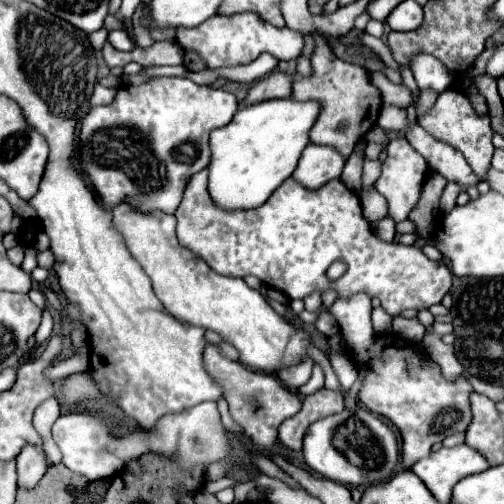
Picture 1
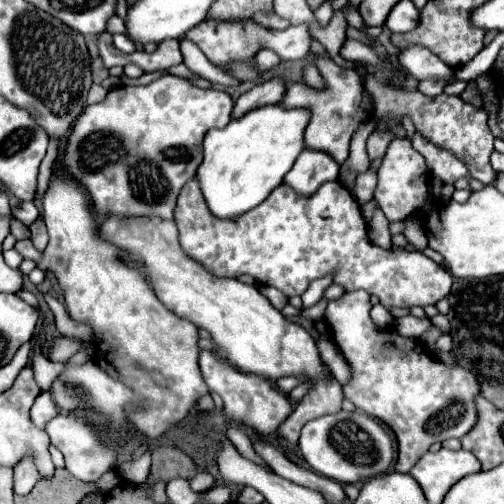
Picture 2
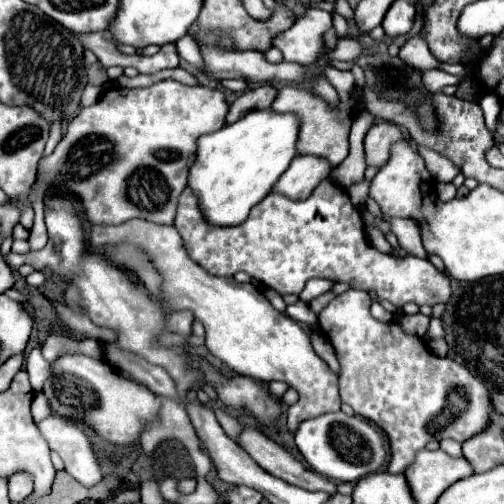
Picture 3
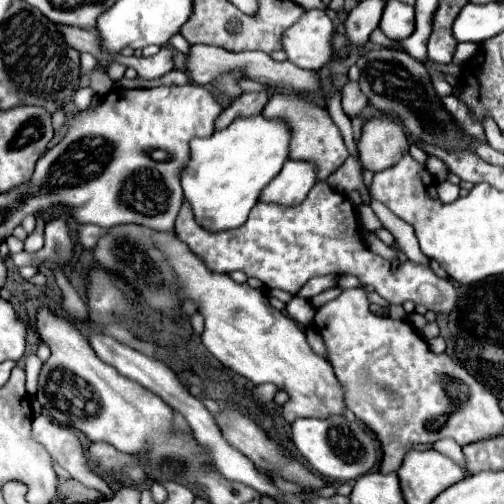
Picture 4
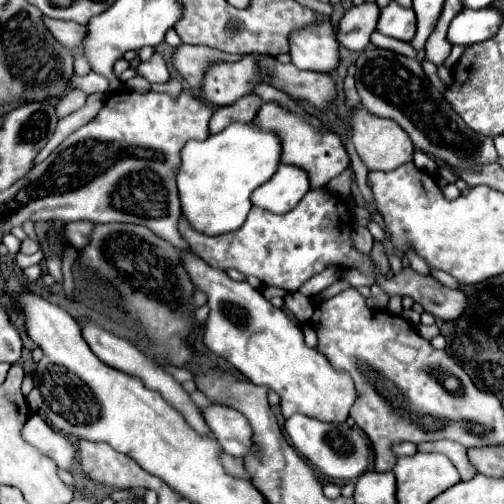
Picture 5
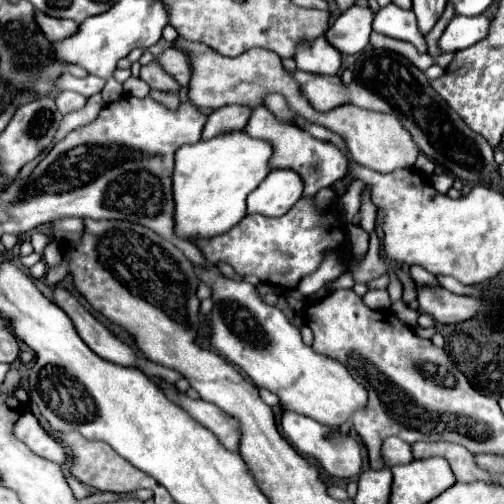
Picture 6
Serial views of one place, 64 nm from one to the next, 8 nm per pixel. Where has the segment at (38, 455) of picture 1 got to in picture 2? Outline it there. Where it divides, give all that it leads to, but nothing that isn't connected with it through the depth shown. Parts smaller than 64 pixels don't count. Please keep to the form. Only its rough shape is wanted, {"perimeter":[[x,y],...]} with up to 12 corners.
{"perimeter":[[32,460],[14,468],[14,494],[26,496],[38,482]]}

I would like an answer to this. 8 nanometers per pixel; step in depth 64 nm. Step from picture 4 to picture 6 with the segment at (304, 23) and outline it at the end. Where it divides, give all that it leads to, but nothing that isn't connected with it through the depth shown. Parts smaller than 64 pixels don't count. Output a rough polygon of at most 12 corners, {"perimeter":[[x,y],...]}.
{"perimeter":[[324,36],[296,52],[298,70],[334,76],[340,52]]}

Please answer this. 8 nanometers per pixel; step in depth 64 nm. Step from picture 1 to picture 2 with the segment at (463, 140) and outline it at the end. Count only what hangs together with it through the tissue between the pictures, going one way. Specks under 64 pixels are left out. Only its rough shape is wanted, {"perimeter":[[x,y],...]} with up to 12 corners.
{"perimeter":[[372,78],[376,118],[410,116],[416,132],[494,184],[486,110],[458,96],[384,88]]}

